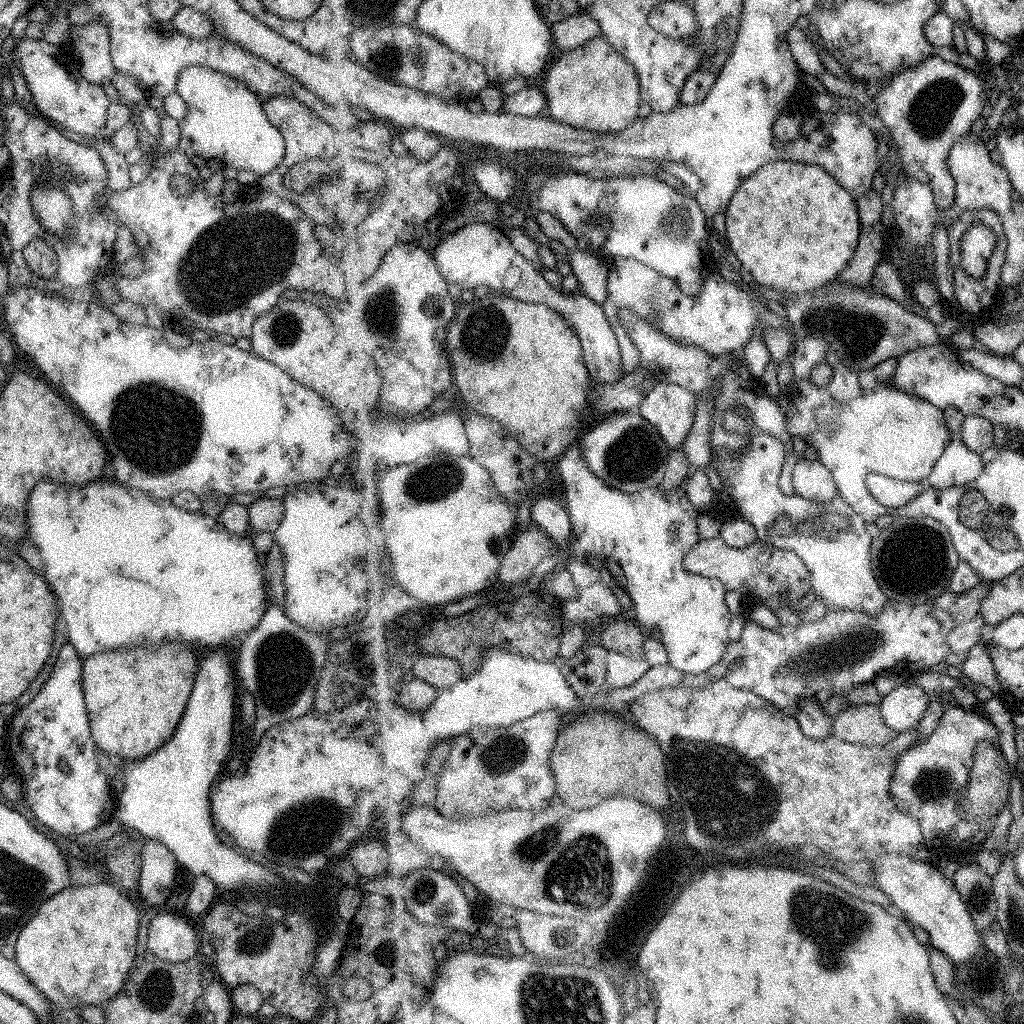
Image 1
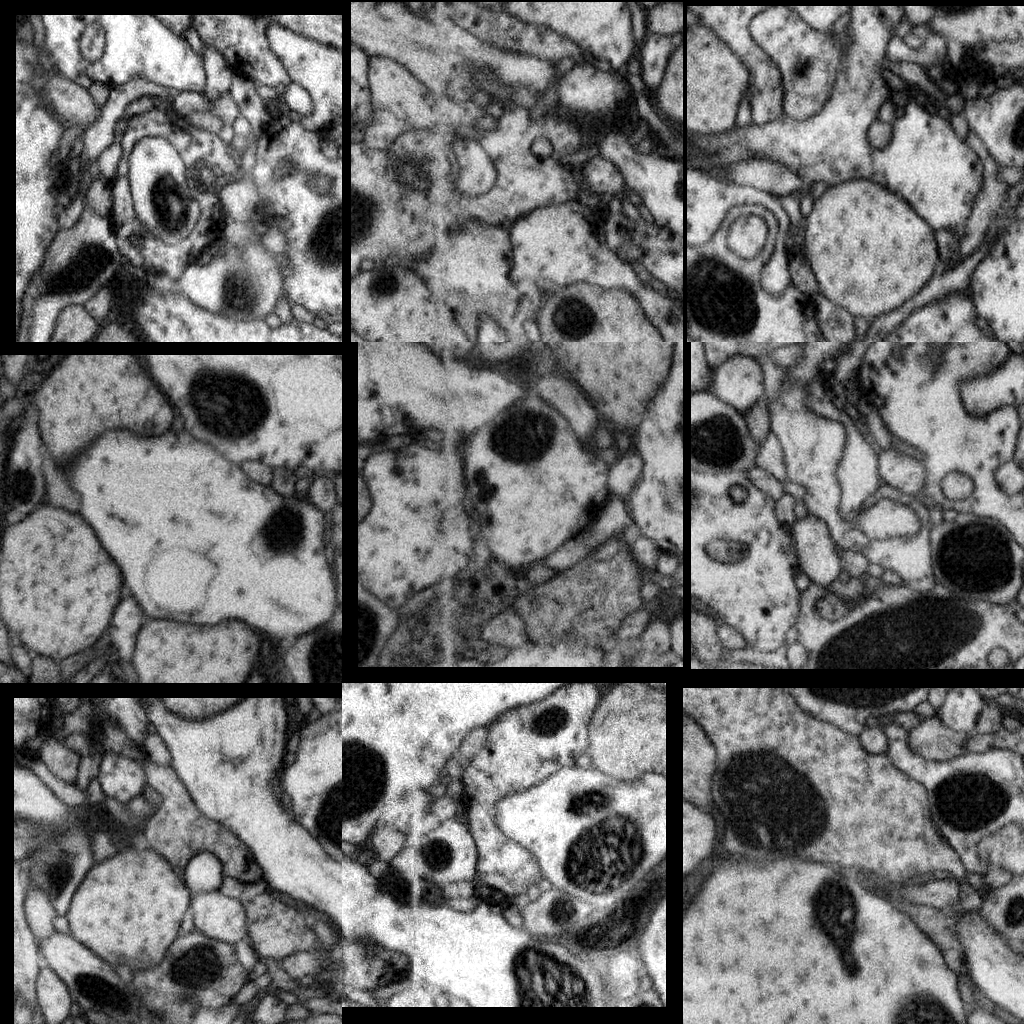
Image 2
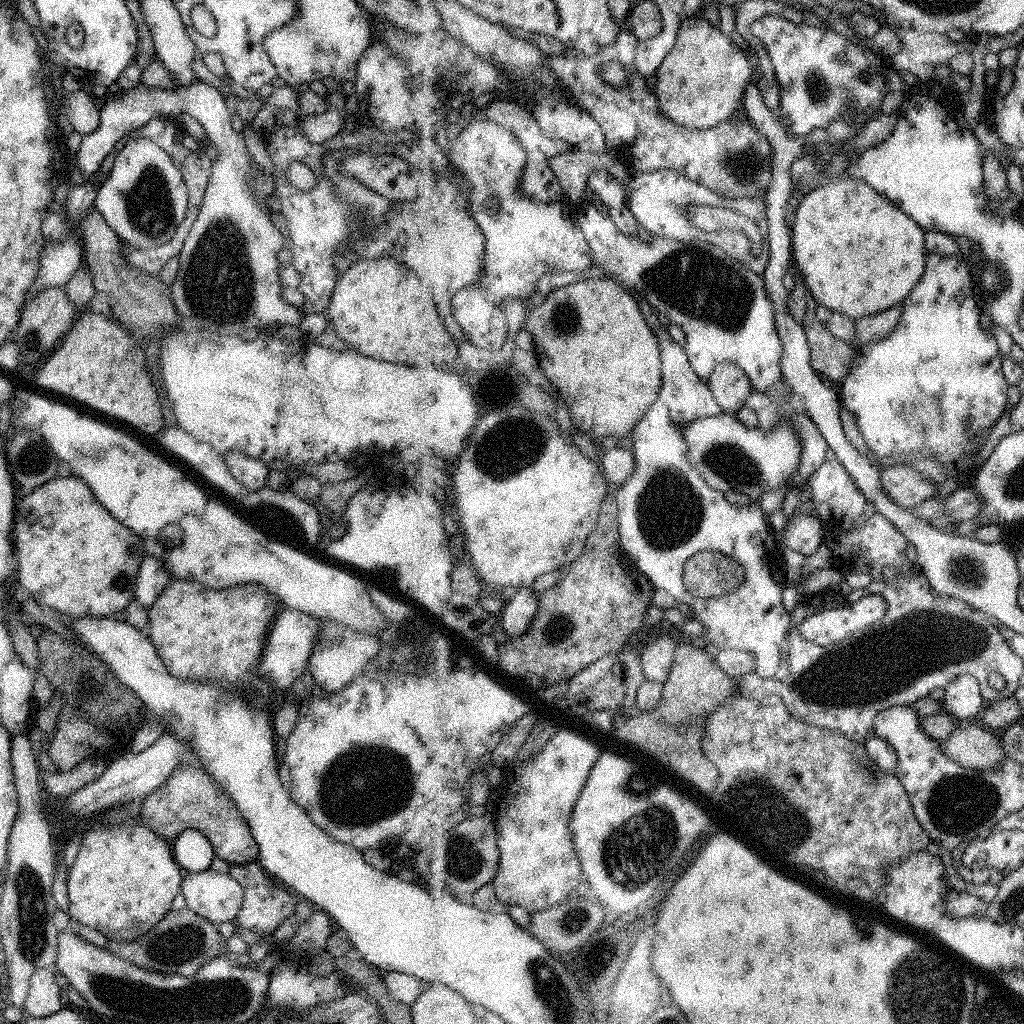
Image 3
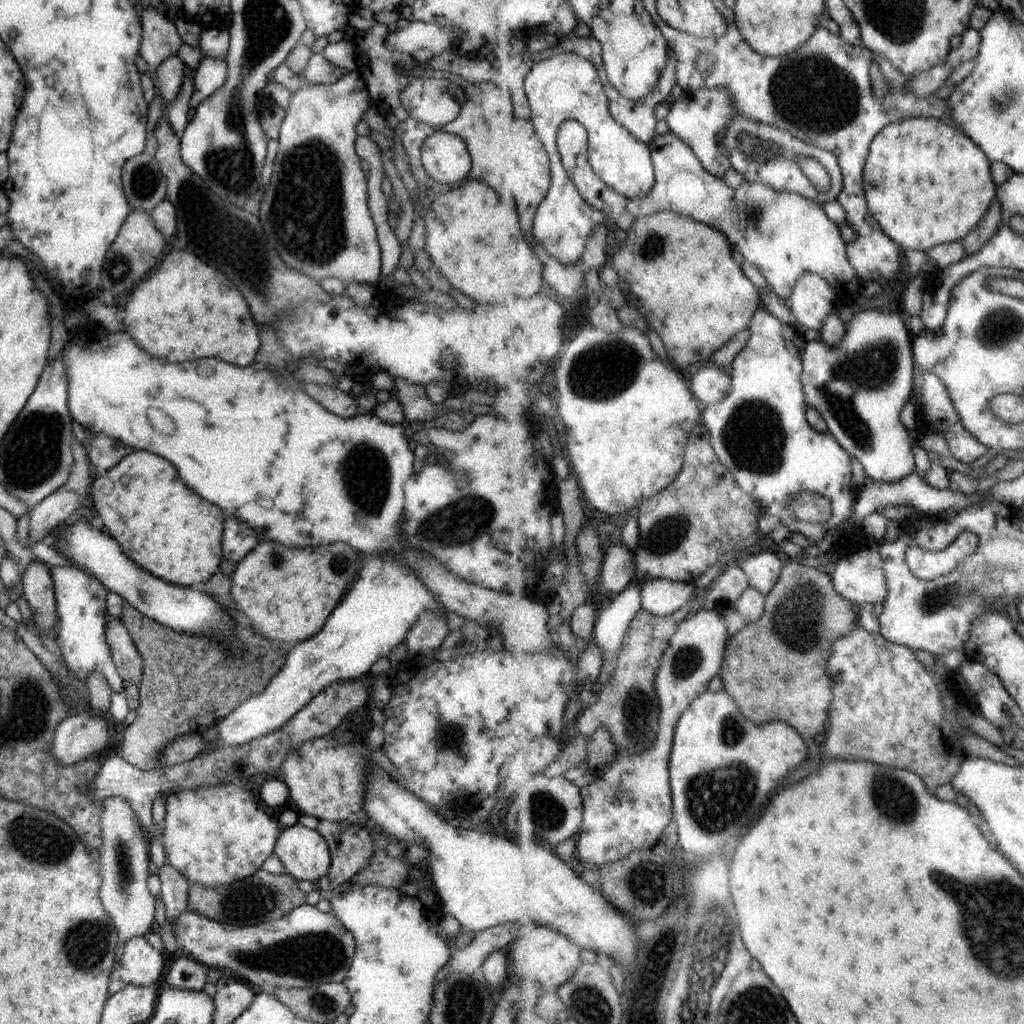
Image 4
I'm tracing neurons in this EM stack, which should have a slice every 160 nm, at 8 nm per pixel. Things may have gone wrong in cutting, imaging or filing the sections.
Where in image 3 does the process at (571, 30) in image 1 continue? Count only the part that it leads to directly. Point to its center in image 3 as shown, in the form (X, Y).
(646, 18)

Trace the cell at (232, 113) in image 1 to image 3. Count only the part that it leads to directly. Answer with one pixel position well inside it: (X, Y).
(329, 32)

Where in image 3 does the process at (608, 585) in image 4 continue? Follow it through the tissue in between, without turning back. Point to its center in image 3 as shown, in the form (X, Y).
(521, 611)

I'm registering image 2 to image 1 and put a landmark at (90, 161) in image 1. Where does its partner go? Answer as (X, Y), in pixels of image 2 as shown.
(192, 135)

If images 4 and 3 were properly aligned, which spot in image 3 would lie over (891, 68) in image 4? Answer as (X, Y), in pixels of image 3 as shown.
(818, 136)

